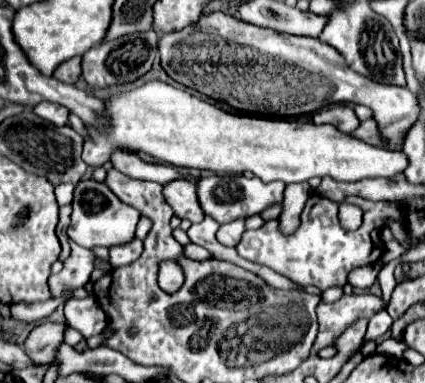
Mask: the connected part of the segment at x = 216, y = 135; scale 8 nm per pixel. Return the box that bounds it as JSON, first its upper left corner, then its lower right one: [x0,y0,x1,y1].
[83,80,409,184]

